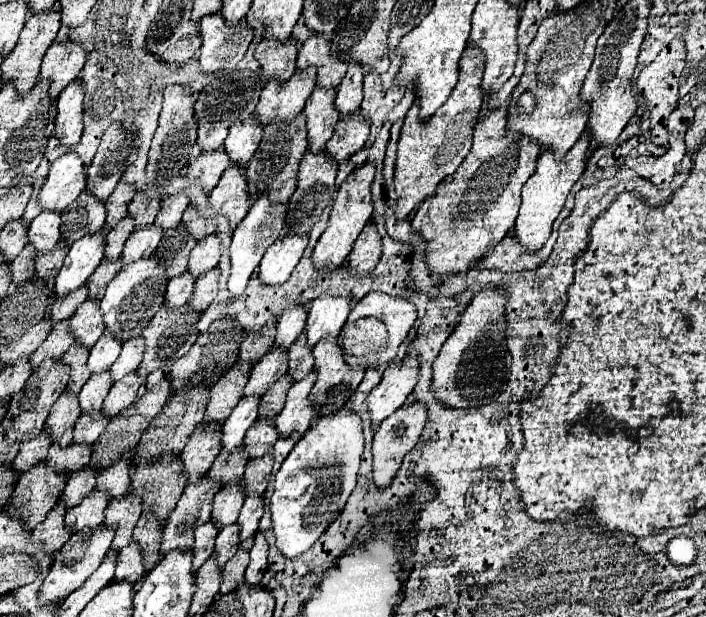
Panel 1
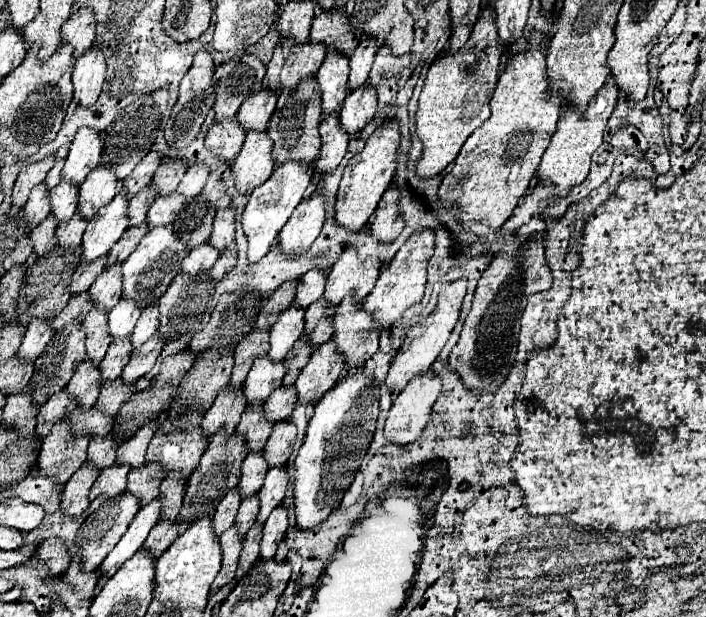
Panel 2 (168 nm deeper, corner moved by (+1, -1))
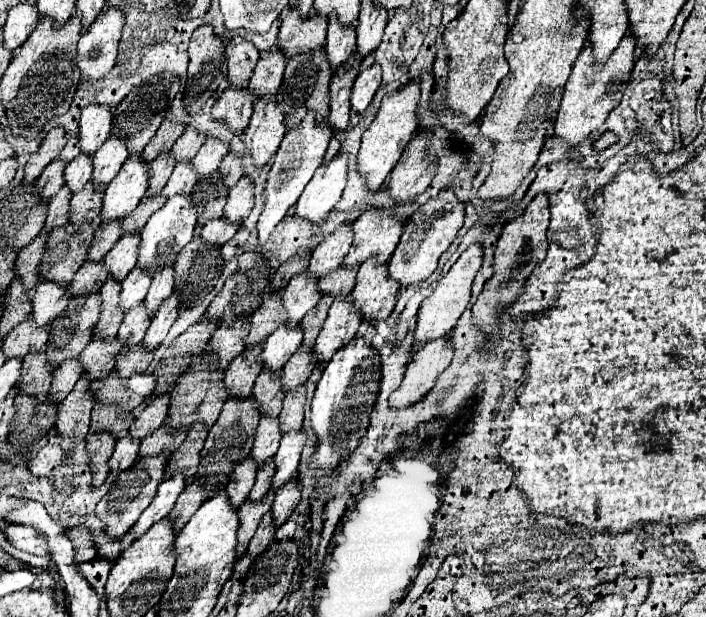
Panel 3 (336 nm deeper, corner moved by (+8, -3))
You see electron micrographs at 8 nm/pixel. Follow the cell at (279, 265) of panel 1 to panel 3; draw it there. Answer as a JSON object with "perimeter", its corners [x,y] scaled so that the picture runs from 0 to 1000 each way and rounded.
{"perimeter":[[[476,251],[467,264],[450,271],[416,332],[416,352],[436,361],[459,358],[487,310],[490,277],[490,251]]]}

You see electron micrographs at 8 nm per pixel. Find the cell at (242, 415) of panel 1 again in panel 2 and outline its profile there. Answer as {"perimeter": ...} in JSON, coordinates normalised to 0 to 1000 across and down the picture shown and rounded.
{"perimeter":[[[375,572],[364,579],[350,614],[347,614],[347,647],[350,653],[373,653],[401,618],[404,585],[387,588],[387,582]]]}

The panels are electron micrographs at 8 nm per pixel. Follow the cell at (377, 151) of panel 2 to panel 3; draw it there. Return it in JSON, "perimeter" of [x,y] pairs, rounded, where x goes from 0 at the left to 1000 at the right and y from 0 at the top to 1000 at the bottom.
{"perimeter":[[[581,131],[572,144],[564,144],[552,154],[547,154],[527,203],[516,212],[513,235],[510,235],[510,245],[504,254],[504,267],[507,267],[507,280],[518,293],[524,313],[530,313],[533,306],[538,306],[544,300],[547,287],[552,284],[552,277],[564,264],[569,245],[575,241],[578,229],[584,225],[584,219],[592,206],[589,183],[586,183],[592,157],[595,157],[595,138],[589,131]]]}

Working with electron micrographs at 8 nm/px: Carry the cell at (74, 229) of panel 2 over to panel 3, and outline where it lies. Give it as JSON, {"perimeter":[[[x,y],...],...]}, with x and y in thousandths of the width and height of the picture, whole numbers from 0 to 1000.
{"perimeter":[[[125,293],[119,306],[113,306],[113,313],[105,313],[99,323],[96,361],[102,361],[110,374],[116,365],[127,361],[130,352],[139,352],[144,319],[147,319],[147,306],[142,313],[130,313],[130,293]]]}

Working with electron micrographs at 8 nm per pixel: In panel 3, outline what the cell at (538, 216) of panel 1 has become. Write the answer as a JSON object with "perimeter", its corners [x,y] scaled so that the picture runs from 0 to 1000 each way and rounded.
{"perimeter":[[[892,53],[884,57],[884,63],[878,66],[878,73],[867,86],[867,92],[856,105],[841,105],[839,79],[830,70],[824,86],[819,89],[819,99],[813,102],[807,128],[799,141],[799,154],[796,154],[796,167],[790,177],[790,190],[788,190],[782,219],[807,232],[810,238],[819,238],[822,232],[827,232],[836,222],[836,216],[858,196],[861,183],[873,170],[878,170],[887,135],[892,131],[895,109],[898,109],[898,73],[895,73]]]}

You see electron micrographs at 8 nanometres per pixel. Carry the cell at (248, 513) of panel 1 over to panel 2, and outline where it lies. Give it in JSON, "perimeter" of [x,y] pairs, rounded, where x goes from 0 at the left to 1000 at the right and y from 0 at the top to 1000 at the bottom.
{"perimeter":[[[407,754],[398,757],[384,757],[375,783],[367,796],[367,812],[370,812],[370,828],[364,835],[364,848],[375,848],[375,841],[381,838],[381,831],[398,815],[398,809],[404,806],[409,786],[409,767],[407,767]]]}

